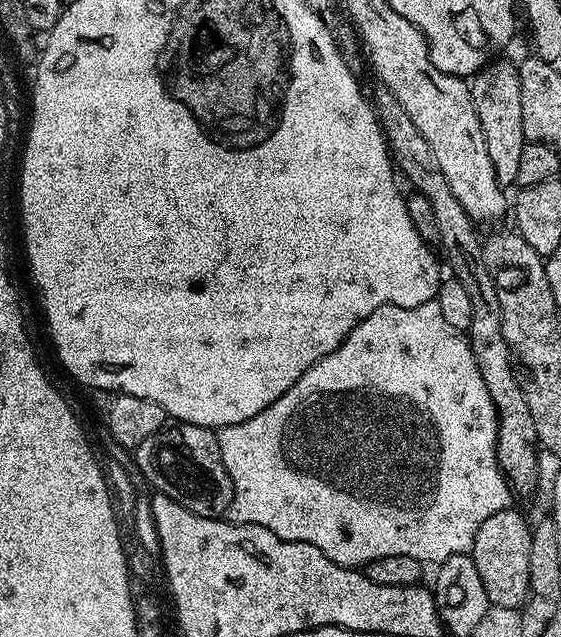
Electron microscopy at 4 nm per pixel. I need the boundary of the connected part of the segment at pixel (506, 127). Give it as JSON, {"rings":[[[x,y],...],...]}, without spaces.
{"rings":[[[499,59],[485,63],[475,75],[471,76],[470,90],[474,113],[478,113],[478,121],[482,125],[482,137],[486,137],[486,153],[490,155],[490,165],[494,167],[494,173],[500,184],[512,185],[516,183],[518,177],[519,158],[522,157],[522,149],[526,142],[522,133],[522,85],[518,82],[517,64],[511,63],[508,59]]]}

